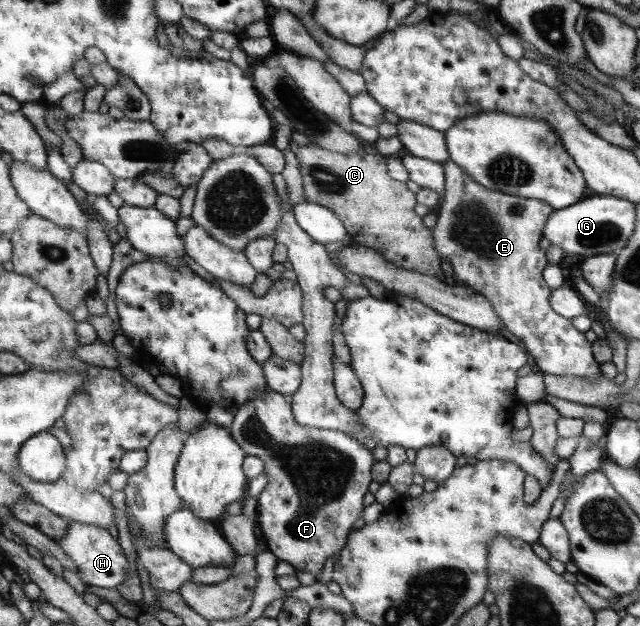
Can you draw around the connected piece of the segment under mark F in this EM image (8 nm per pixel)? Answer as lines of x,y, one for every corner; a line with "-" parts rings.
269,387
252,400
245,401
237,409
233,424
226,429
248,455
259,457
265,463
263,474
268,475
270,483
258,496
258,523
263,530
266,549
279,561
290,563
296,572
311,573
316,578
326,559
345,547
354,522
366,506
365,495
373,481
370,471
376,462
372,450
342,431
298,426
291,401

